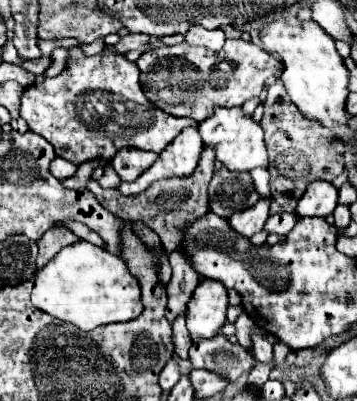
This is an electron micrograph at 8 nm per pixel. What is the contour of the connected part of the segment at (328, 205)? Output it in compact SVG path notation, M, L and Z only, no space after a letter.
M324 180L312 182L298 202L298 216L328 216L338 204L338 190Z

